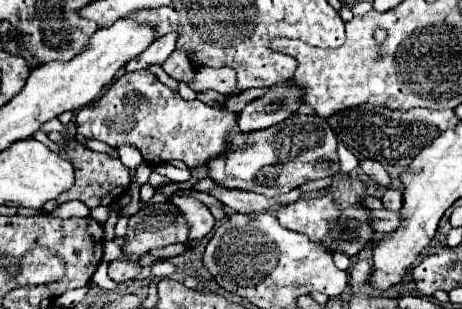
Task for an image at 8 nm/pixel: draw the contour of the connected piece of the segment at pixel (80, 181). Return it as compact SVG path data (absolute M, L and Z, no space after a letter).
M73 137L67 139L65 153L67 153L69 161L75 167L75 185L69 191L61 193L55 199L57 203L65 203L65 201L77 199L77 201L83 201L89 209L93 209L97 205L111 205L111 203L115 203L129 189L129 181L131 181L129 179L129 169L127 167L123 169L123 163L119 159L113 159L113 157L109 157L105 153L95 153L95 151L83 147L81 143L77 143Z

